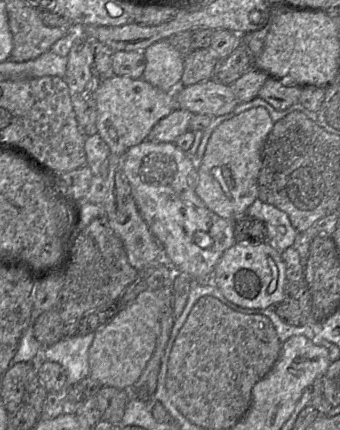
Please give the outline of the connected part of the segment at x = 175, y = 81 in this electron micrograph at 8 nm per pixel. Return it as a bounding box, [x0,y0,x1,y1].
[142,40,184,93]

